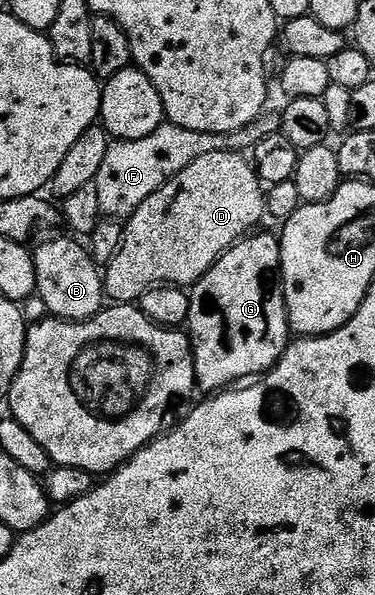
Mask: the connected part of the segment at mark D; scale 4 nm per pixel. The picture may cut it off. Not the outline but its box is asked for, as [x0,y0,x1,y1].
[103,151,266,304]

